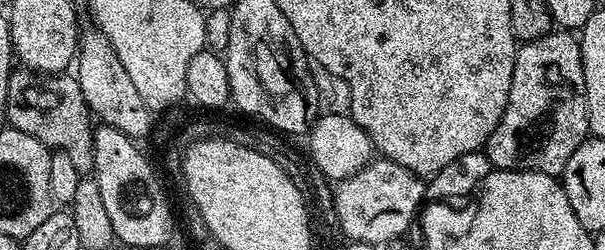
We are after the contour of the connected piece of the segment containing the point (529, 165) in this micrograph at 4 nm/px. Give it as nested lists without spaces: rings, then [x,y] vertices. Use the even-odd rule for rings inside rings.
[[[551,30],[519,47],[502,121],[486,139],[485,153],[498,170],[543,172],[561,177],[568,158],[588,139],[582,46],[570,30]]]

